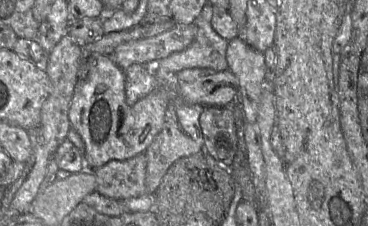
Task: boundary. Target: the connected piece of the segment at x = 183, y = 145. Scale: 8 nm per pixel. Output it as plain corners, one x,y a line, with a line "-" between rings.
172,104
166,111
165,122
146,150
147,193
155,195
168,168
178,159
202,151
202,147
185,134
177,124

